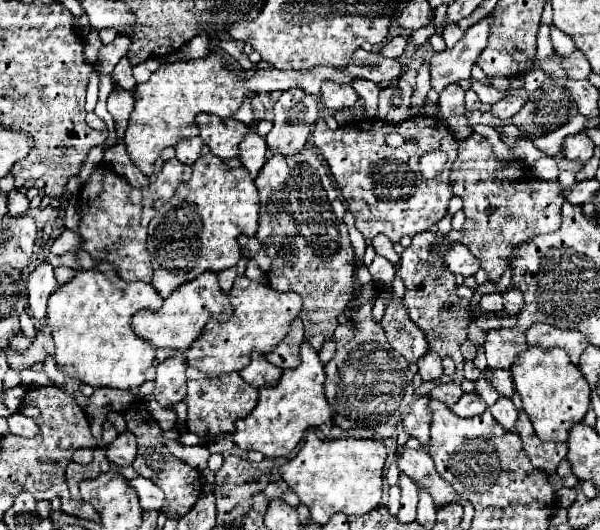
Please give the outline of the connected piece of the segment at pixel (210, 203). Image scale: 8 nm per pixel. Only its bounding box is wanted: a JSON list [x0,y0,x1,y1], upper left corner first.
[147,154,259,298]

